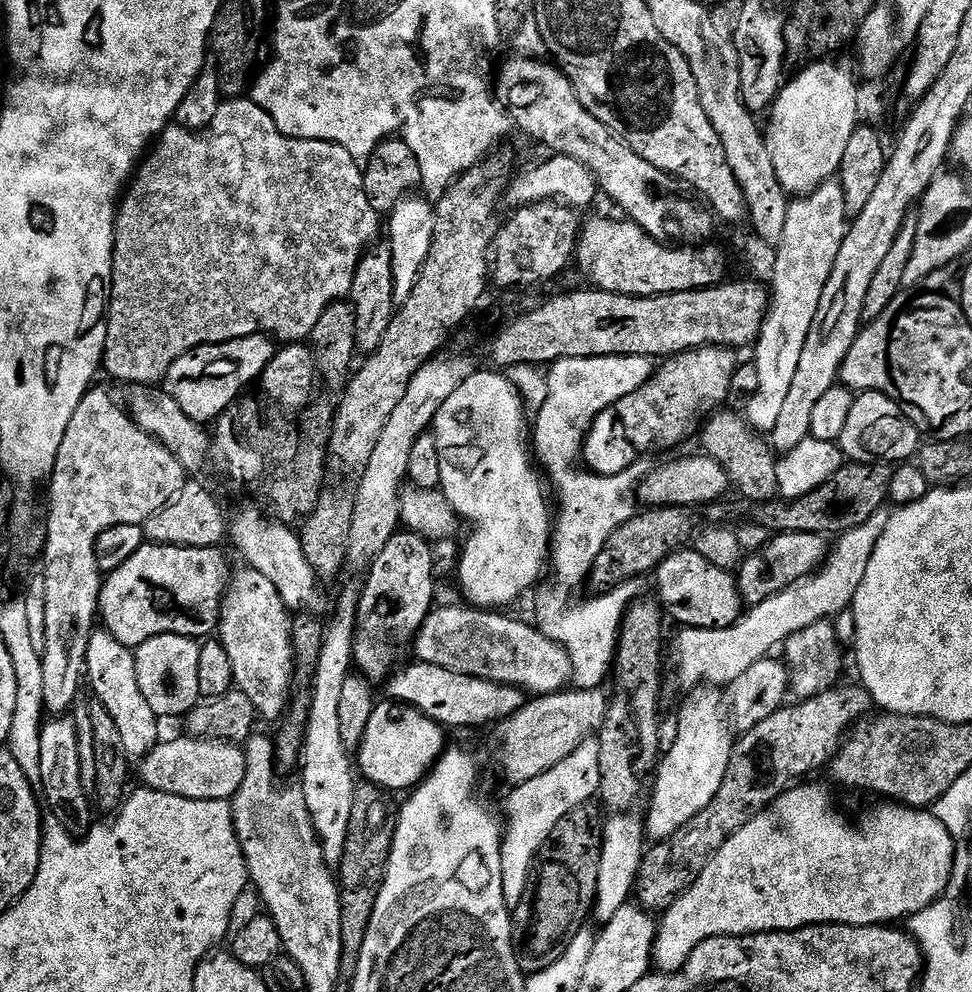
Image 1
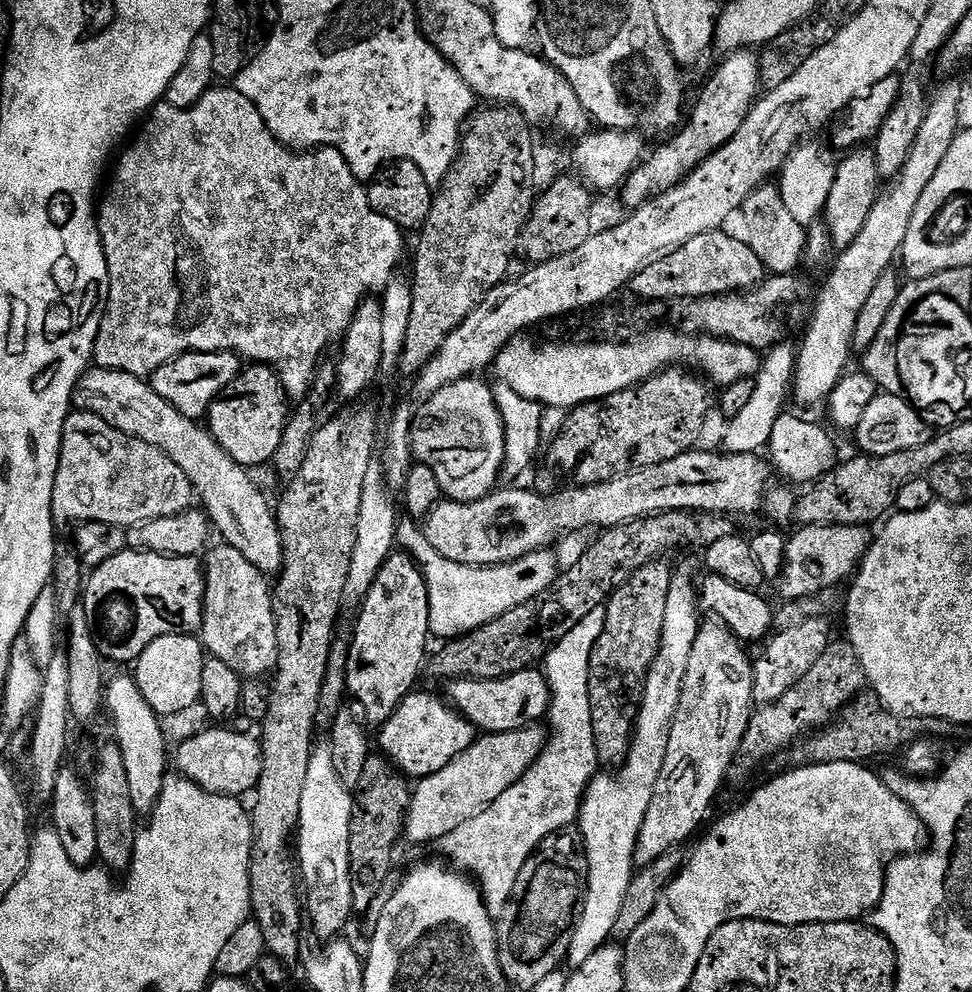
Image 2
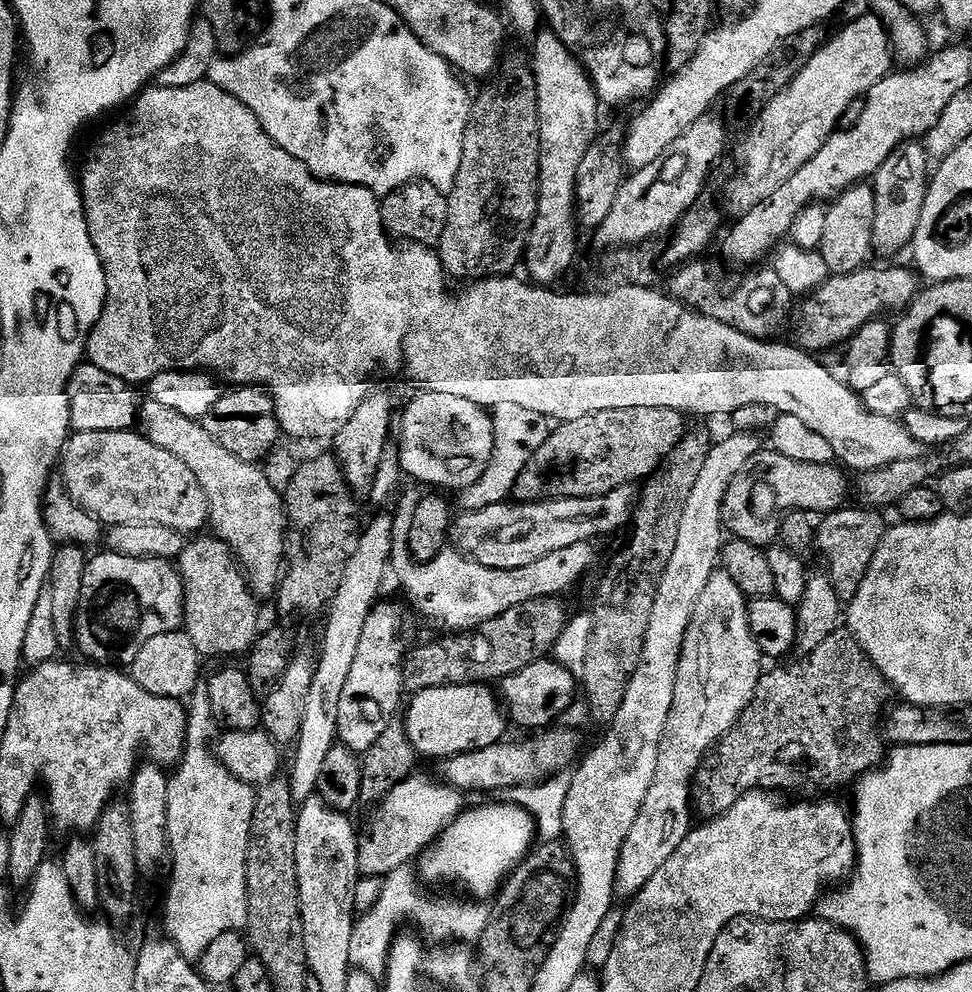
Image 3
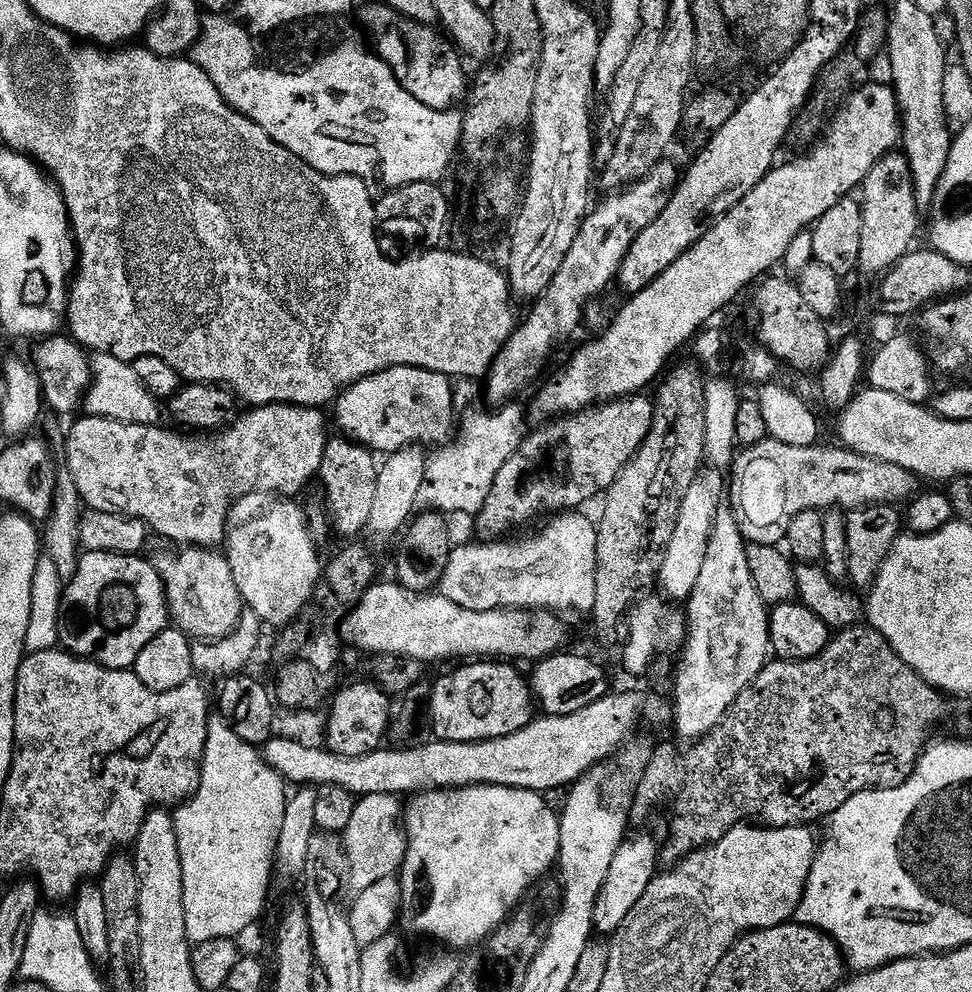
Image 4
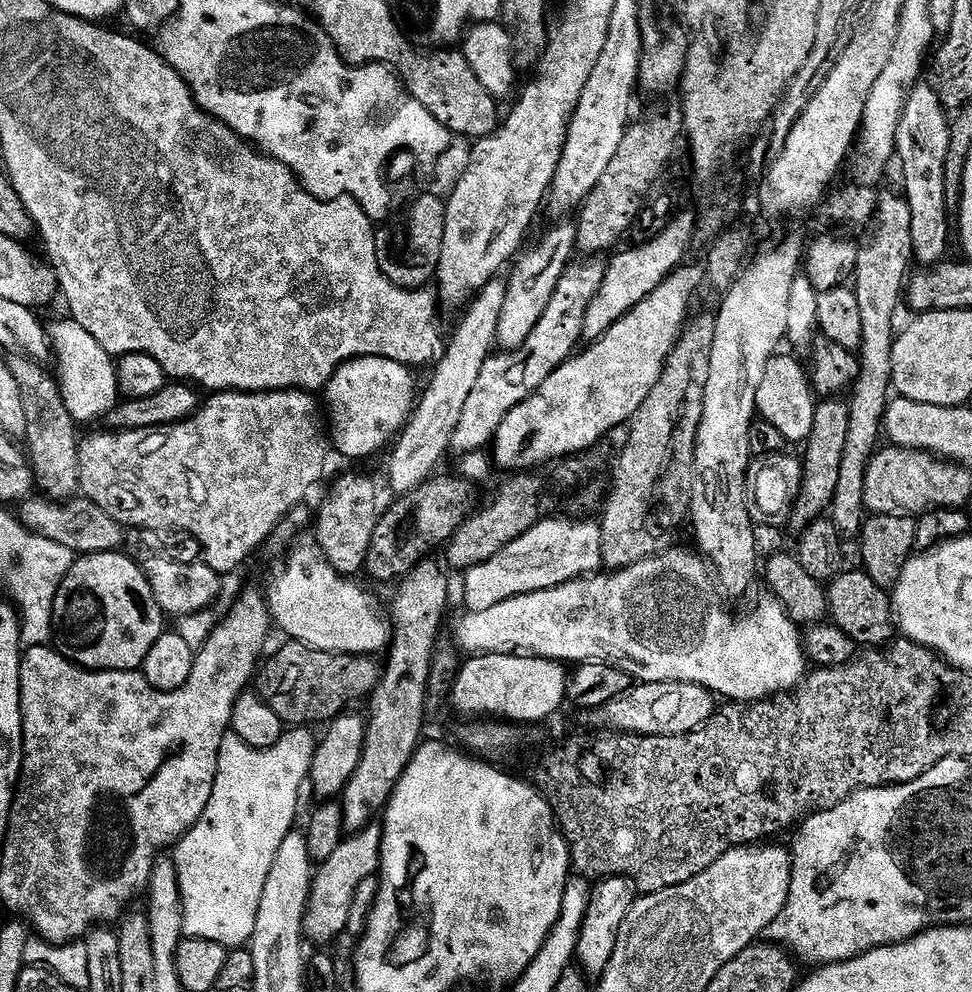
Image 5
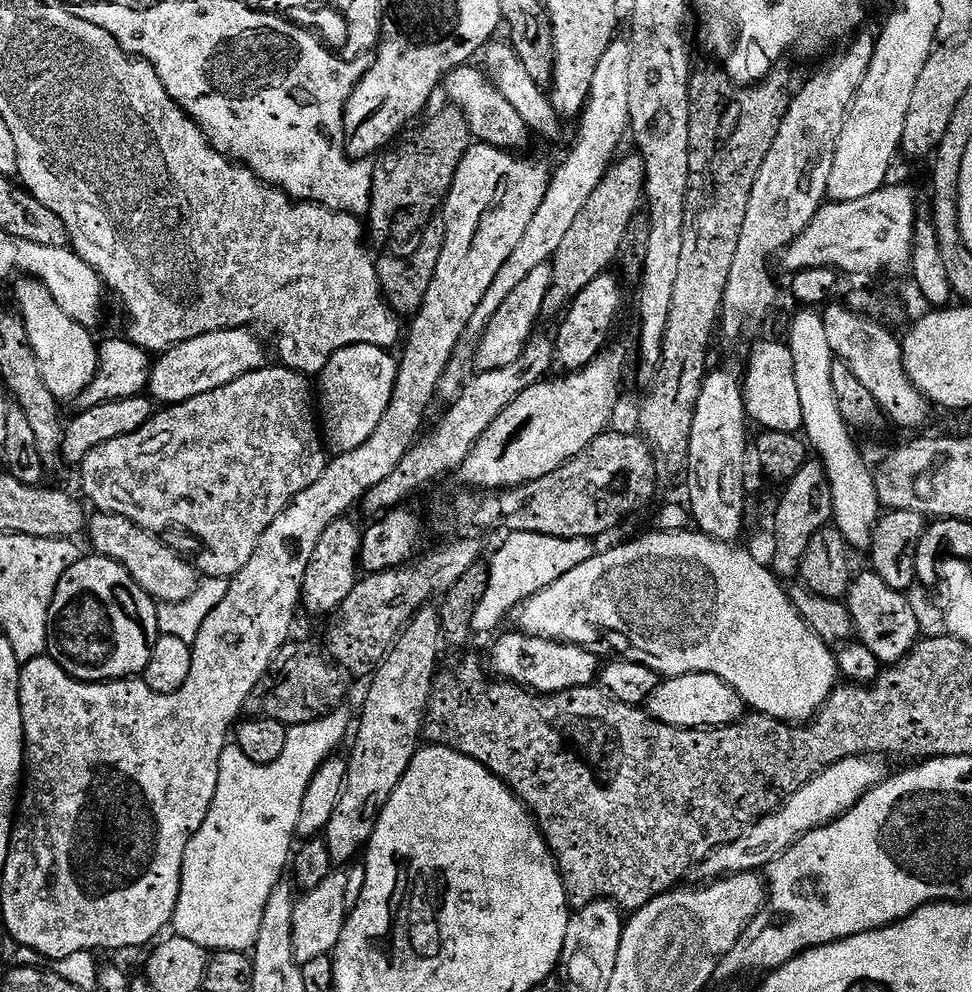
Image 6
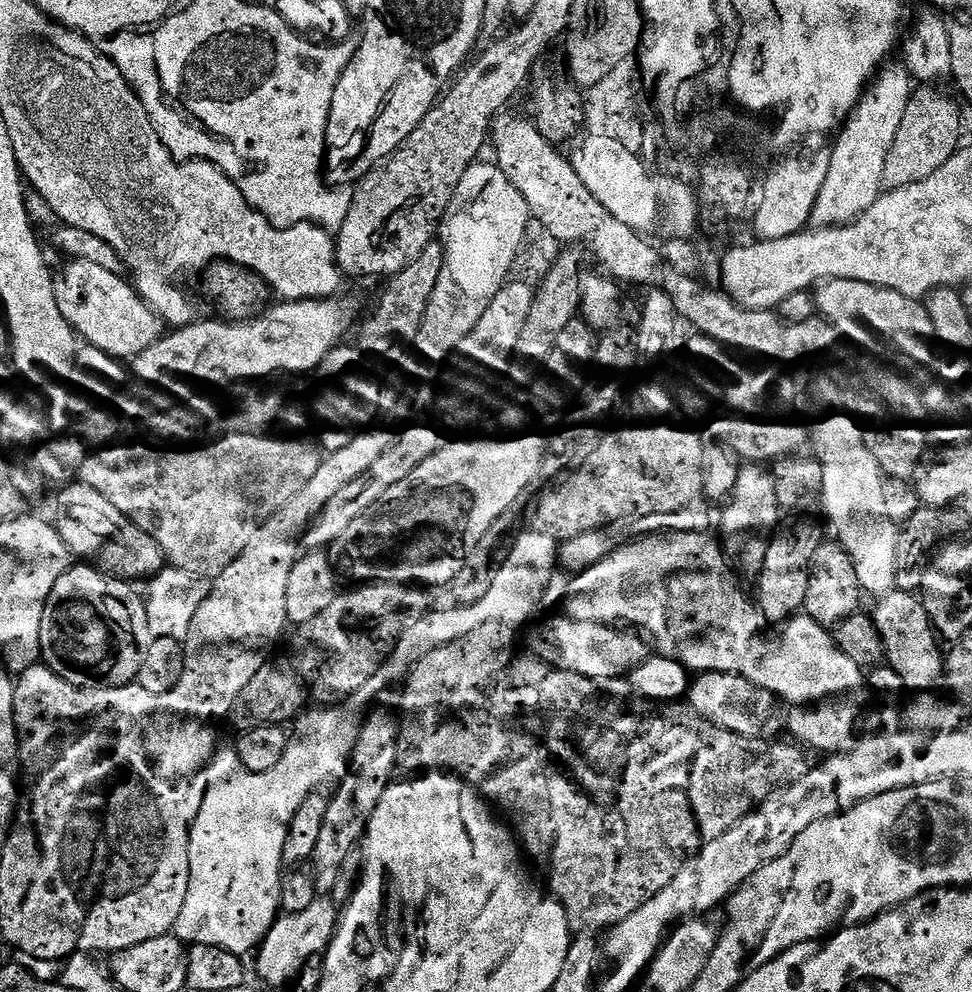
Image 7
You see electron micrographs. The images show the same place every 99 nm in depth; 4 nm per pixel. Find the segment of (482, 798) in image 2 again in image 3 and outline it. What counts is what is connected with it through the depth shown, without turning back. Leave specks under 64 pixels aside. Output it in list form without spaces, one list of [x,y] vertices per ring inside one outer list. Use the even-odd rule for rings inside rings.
[[[413,774],[403,780],[373,811],[377,812],[372,816],[368,833],[363,833],[360,841],[360,870],[365,877],[386,878],[391,872],[419,861],[439,840],[444,829],[452,825],[461,812],[465,811],[465,793],[439,779],[431,780],[428,776],[420,775]]]

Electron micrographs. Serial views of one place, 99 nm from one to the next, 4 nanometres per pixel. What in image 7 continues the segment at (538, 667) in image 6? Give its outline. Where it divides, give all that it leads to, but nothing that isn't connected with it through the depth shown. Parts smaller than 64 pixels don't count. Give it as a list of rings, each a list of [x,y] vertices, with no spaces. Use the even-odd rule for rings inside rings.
[[[563,619],[548,620],[545,624],[538,625],[528,636],[527,651],[551,668],[558,668],[561,672],[573,672],[591,680],[616,682],[621,679],[619,676],[627,677],[631,674],[650,655],[649,645],[635,631]]]

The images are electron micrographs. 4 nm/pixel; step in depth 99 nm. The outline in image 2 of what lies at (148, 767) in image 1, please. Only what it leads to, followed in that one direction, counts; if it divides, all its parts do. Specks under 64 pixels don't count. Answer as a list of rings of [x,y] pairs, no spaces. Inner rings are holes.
[[[212,726],[197,736],[192,736],[180,749],[174,752],[174,768],[186,780],[193,780],[200,788],[213,792],[219,796],[243,797],[243,792],[251,793],[260,782],[260,775],[264,769],[264,750],[259,739],[247,736],[244,732],[231,732],[228,726]]]

